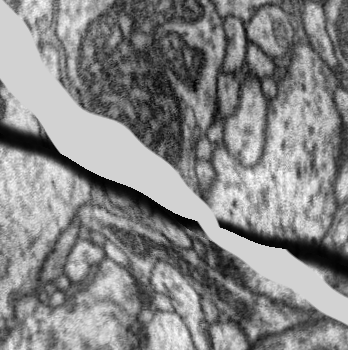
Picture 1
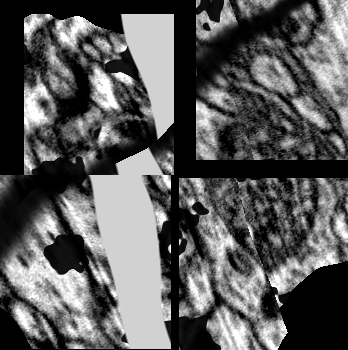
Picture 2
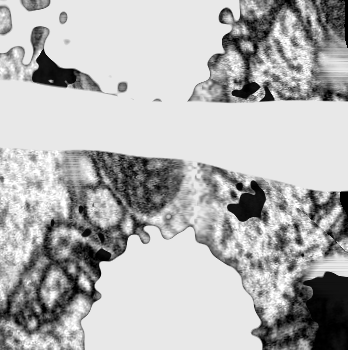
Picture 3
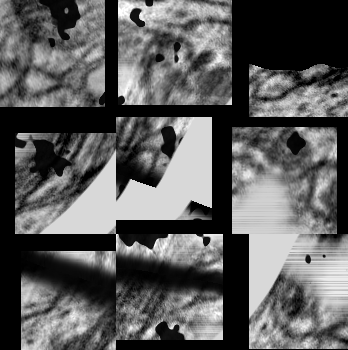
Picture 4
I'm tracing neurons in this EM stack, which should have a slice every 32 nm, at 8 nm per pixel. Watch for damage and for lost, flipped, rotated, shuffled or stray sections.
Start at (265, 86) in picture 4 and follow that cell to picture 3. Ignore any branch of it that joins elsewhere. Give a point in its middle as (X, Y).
(302, 1)

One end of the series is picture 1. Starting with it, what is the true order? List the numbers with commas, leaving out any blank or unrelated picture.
1, 3, 2, 4

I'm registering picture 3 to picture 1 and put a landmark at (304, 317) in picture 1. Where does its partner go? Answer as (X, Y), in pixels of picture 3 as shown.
(274, 329)

